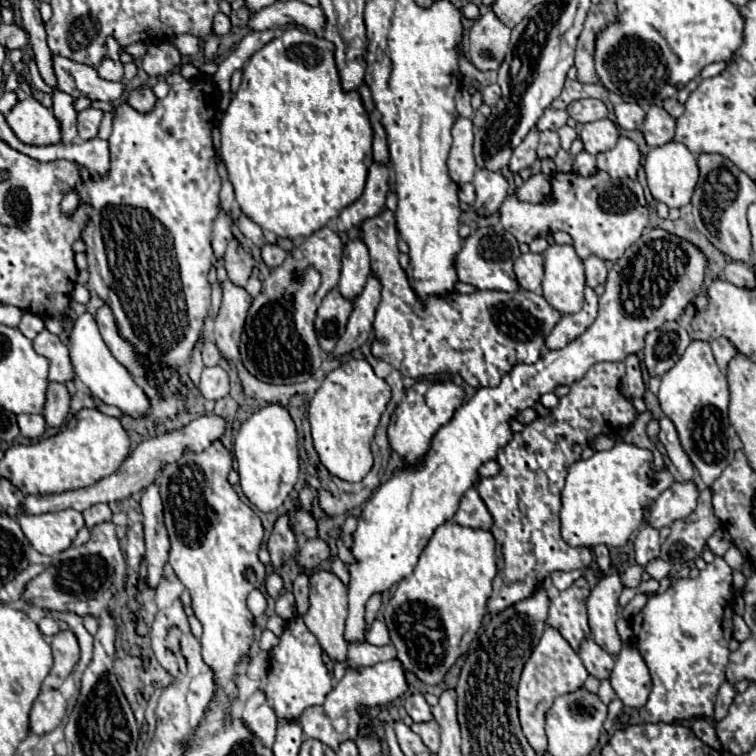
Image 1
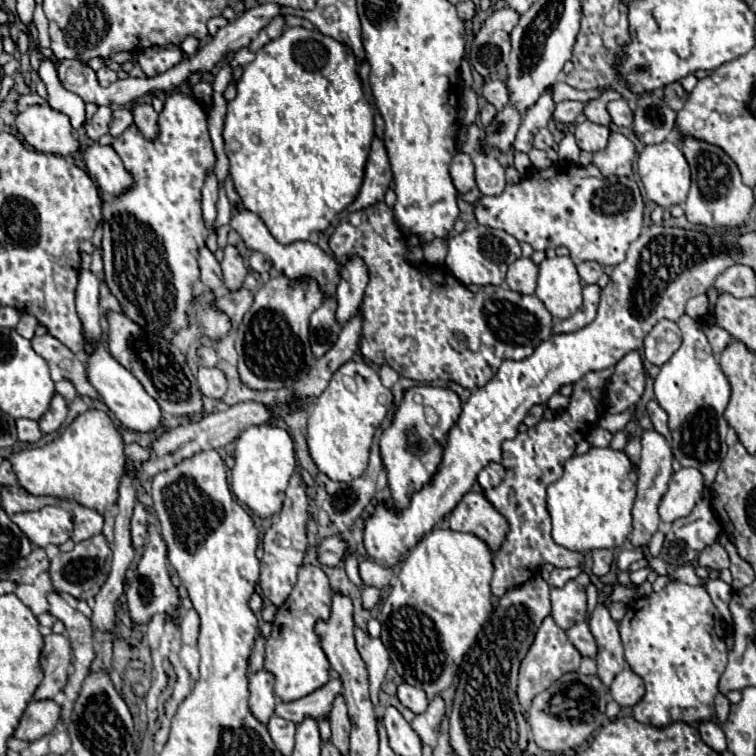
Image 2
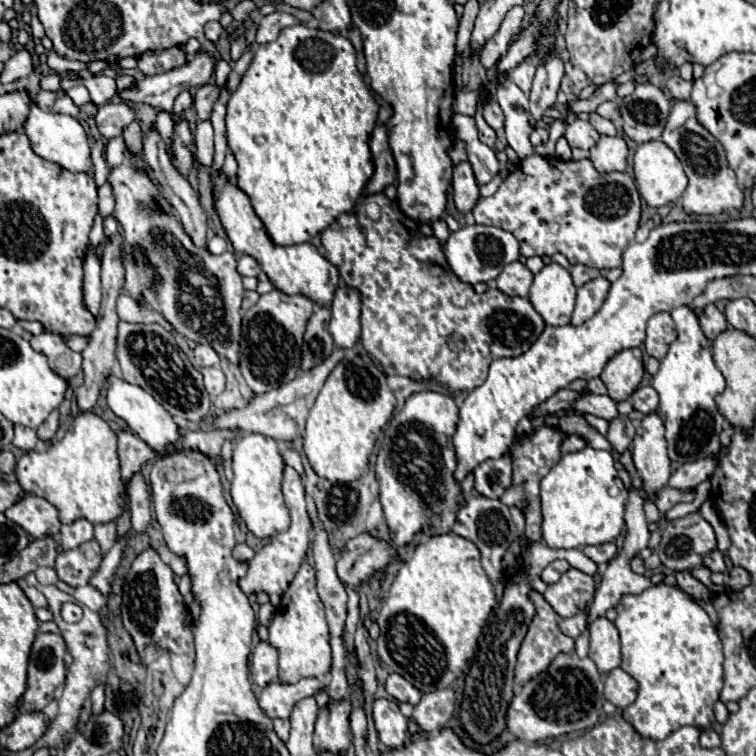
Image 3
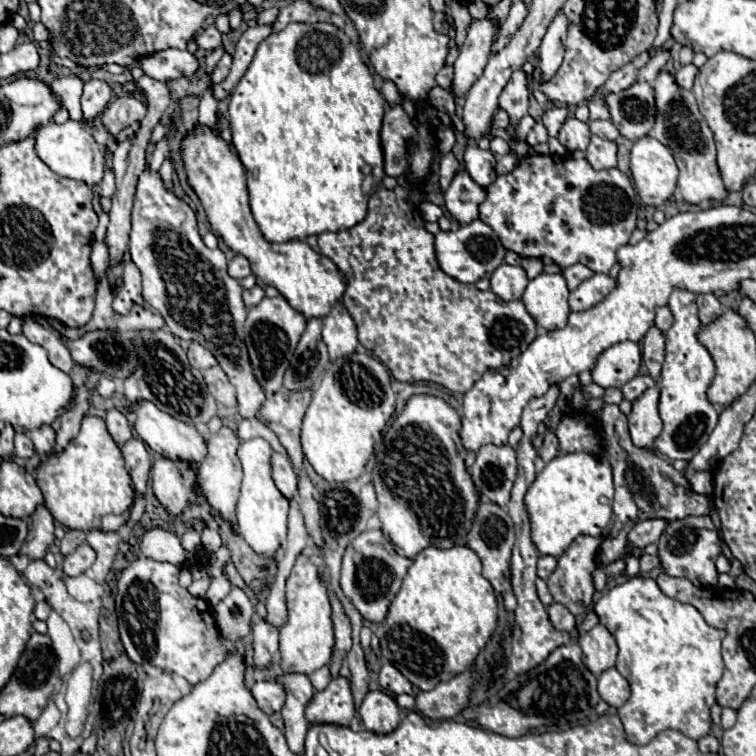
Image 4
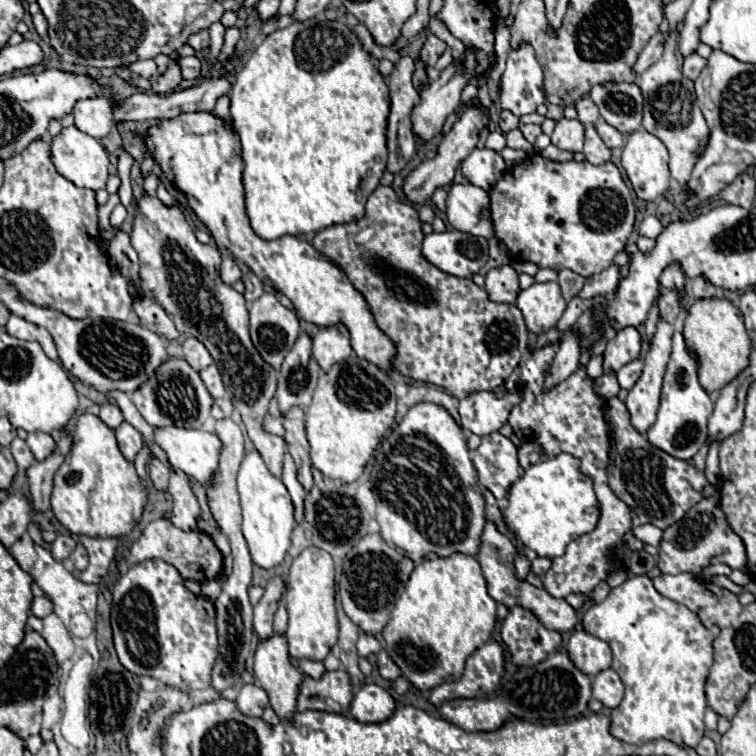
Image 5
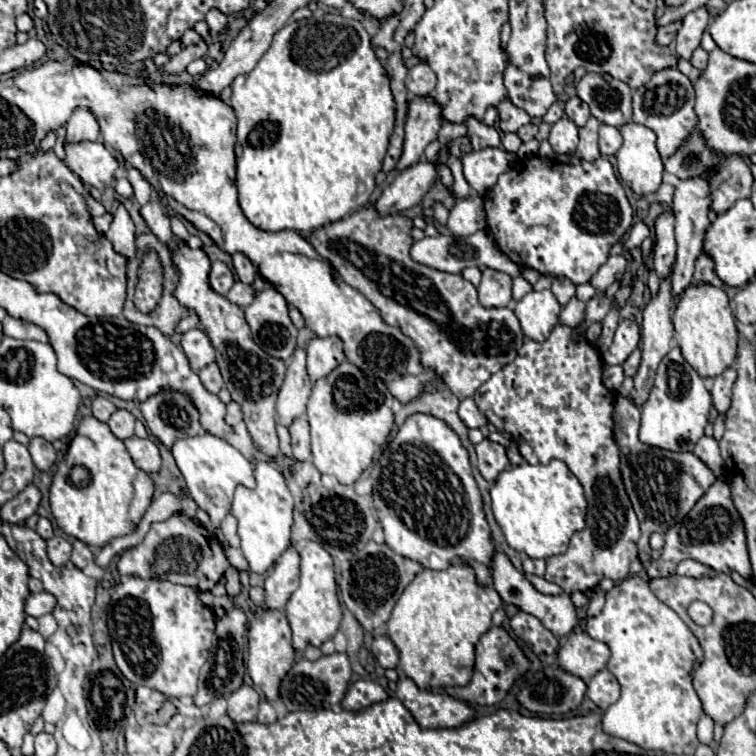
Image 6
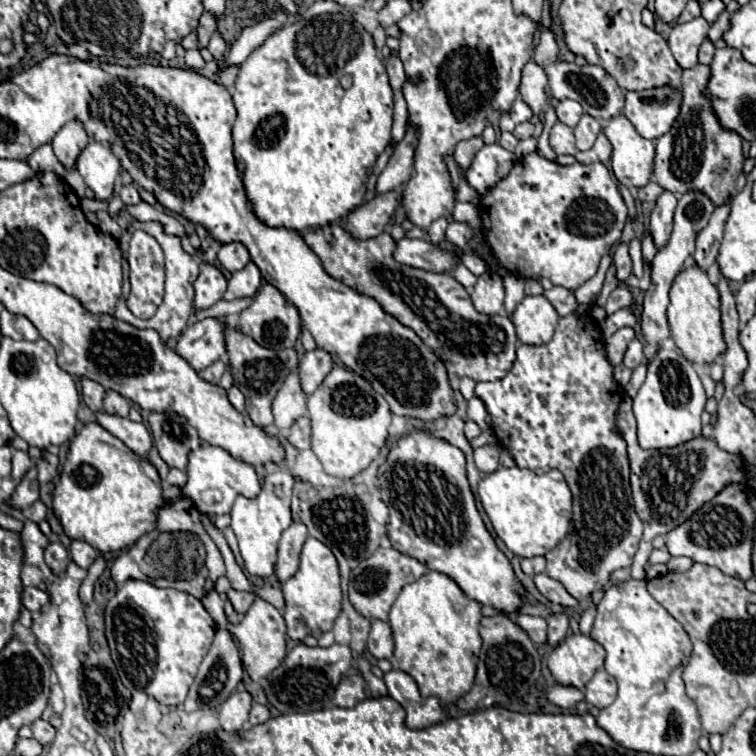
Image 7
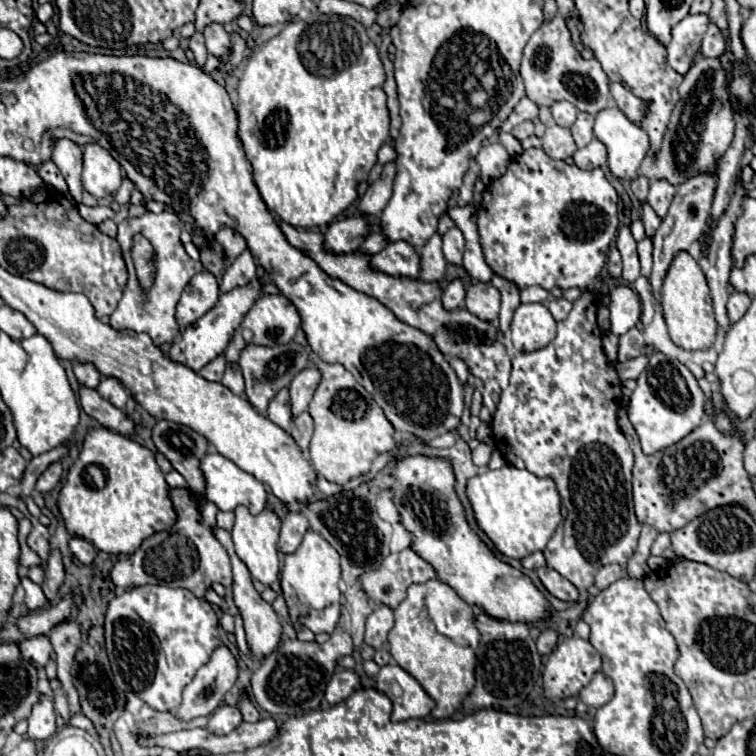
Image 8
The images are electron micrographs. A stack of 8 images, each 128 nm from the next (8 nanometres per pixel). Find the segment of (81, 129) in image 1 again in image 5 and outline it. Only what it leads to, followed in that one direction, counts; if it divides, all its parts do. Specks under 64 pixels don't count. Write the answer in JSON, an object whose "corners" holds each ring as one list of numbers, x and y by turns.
{"corners":[[212,78,212,80,202,80,196,88,188,88,188,90,178,90,166,96,160,94,132,94,130,98,118,102,112,110,114,114,114,122,142,122,142,120,152,120,152,118,176,118,184,112,212,112,216,100,226,94,230,90,230,82,226,78]]}

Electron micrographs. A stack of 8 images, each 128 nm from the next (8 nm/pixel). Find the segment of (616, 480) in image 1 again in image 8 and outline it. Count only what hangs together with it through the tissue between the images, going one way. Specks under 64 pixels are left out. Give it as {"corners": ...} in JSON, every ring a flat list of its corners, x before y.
{"corners":[[504,464,498,470,484,470,468,480,466,494,472,502,478,526,508,558,526,558,536,550,544,550,562,518,562,502,552,478,538,478,528,470]]}

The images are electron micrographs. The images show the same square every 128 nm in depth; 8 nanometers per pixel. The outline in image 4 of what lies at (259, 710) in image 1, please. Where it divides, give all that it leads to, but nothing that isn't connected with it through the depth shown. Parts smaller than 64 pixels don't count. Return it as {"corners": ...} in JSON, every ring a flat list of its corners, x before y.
{"corners":[[258,620,252,628,254,632,254,664,258,668,268,668,274,654,278,652,278,630,266,620]]}

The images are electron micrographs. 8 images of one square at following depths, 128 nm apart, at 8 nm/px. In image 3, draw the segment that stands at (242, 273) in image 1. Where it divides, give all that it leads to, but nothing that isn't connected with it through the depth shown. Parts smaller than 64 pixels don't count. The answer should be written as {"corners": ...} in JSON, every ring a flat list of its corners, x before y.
{"corners":[[132,166,110,168,108,184,112,186,116,200,114,216,124,228,124,242,144,248,148,258,152,258,152,266,160,270,156,300,164,318,184,338,198,344,210,344,218,354,224,354,236,364,242,318,240,302,244,294,242,276,236,268,236,256,232,252,214,256,196,248,176,216,168,214,166,210,154,210,154,202,160,200,158,188,146,174,134,170]]}

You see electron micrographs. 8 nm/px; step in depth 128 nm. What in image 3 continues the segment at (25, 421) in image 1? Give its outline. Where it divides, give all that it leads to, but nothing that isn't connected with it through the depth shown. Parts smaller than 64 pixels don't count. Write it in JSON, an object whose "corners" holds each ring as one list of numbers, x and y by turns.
{"corners":[[16,424,16,436,14,436,14,446,22,448,22,450,32,450,38,442,36,430,28,428,28,426,20,426]]}

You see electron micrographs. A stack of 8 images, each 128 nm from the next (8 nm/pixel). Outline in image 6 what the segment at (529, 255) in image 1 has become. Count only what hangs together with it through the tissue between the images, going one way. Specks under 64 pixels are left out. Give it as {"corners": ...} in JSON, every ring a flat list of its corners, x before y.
{"corners":[[486,268,482,272,482,282,478,286,480,304,486,308,510,306,512,304,512,276]]}

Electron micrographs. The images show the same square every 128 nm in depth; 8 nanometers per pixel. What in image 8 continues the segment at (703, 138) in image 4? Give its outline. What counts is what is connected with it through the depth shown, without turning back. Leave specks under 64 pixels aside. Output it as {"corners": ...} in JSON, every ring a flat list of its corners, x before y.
{"corners":[[612,82,610,84,610,90,612,90,612,98,616,102,616,106,626,114,626,118,634,124,642,124,642,120,646,118,646,110,650,106,648,100,642,100,638,96,634,96,630,90,626,90,624,86,620,86,618,82]]}

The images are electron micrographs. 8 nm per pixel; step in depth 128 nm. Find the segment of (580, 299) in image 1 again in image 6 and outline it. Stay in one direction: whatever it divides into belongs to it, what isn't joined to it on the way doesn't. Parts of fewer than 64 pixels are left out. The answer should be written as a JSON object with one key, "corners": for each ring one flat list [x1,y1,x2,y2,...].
{"corners":[[532,290,522,300,518,300,514,312,522,324,524,334,536,342,544,342,558,322,560,304,556,302,552,290]]}

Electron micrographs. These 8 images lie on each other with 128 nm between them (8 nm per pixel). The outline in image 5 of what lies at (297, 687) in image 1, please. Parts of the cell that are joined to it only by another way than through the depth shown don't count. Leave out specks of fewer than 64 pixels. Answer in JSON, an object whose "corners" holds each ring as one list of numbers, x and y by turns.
{"corners":[[310,546,300,556,292,560,292,566,288,568,288,588,284,592,284,602,288,608,288,652,294,660,314,660,324,662,324,658,330,654,332,646,338,640,338,620,336,620,336,608,334,608,334,566,330,554,324,554,324,550]]}

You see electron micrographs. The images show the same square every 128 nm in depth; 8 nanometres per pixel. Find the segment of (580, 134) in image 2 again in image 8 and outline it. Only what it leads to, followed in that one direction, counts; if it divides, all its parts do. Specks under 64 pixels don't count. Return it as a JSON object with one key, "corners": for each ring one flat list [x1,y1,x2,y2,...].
{"corners":[[552,124,546,128,542,136,542,148,554,160,564,160,576,152,576,144,572,140,570,130,558,124]]}

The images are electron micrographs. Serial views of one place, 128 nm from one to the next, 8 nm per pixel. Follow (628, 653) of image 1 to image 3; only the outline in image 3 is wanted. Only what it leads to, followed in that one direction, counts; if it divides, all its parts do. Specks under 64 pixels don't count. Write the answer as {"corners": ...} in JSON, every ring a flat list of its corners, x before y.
{"corners":[[622,668,612,670,604,682,604,696,618,708,628,708,638,694,638,682]]}

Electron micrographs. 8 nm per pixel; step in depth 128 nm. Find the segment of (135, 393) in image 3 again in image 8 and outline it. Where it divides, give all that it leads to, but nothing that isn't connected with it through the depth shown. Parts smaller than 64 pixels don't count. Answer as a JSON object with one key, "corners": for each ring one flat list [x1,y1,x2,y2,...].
{"corners":[[214,452,214,454,206,454,202,460,200,460,200,470,202,470,202,476,204,476,204,482,206,482,206,488,202,492,202,498,206,502,212,502,216,504,220,510,234,510,238,504,244,504,252,510,252,514,258,514,260,510,264,510,268,504,266,504,266,490,264,490,264,484,258,482,252,474,240,470,234,462,230,462,228,458,224,458,222,454]]}

